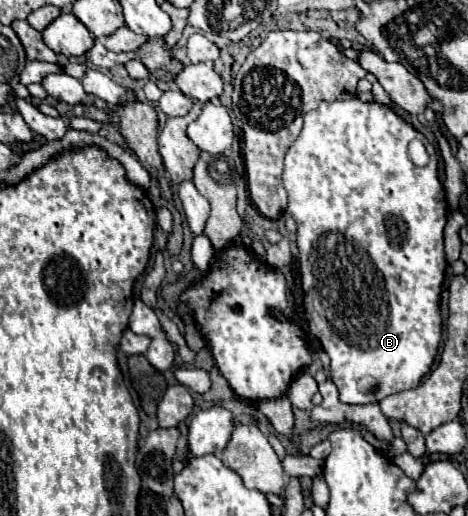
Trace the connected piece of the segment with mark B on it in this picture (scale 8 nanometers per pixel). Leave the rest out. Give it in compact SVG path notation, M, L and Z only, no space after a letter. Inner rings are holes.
M358 98L350 100L334 100L334 102L320 102L320 106L304 116L304 128L300 136L294 140L290 150L284 158L284 188L288 192L288 212L294 216L298 224L298 248L300 248L300 276L302 276L302 290L304 290L304 310L306 322L310 326L312 336L316 336L330 356L330 380L336 384L340 392L340 400L344 404L372 404L382 402L386 396L412 390L420 384L420 380L430 372L434 356L438 352L438 344L442 338L442 316L440 316L440 290L446 272L446 258L444 258L444 238L442 230L446 224L448 204L444 186L438 180L438 156L434 146L416 132L410 124L406 124L400 116L396 116L390 108L380 106L376 102L360 102ZM410 140L422 140L428 154L430 164L420 168L408 156Z

